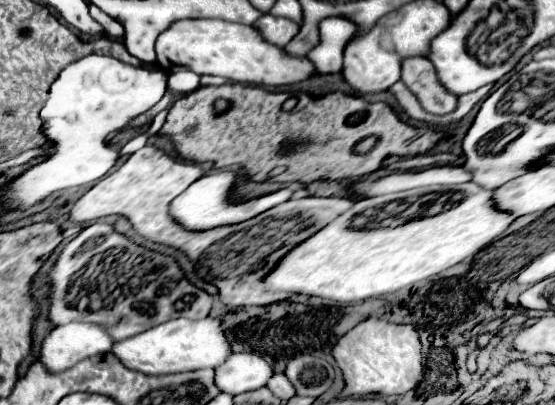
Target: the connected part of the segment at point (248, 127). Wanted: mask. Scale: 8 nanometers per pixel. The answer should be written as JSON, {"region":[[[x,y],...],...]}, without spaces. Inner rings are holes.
{"region":[[[234,84],[204,86],[194,94],[180,98],[170,108],[160,134],[168,134],[180,156],[186,160],[210,160],[216,168],[238,164],[250,180],[272,180],[284,184],[300,182],[304,186],[312,182],[356,180],[364,174],[374,174],[382,168],[384,158],[430,154],[446,138],[444,132],[436,132],[432,126],[404,124],[388,104],[372,104],[366,120],[356,124],[352,116],[362,108],[368,108],[362,98],[342,92],[310,98],[304,92],[268,92],[264,88],[244,84],[240,84],[238,90],[234,90]],[[216,98],[232,98],[232,106],[224,112],[216,112]],[[372,134],[378,136],[376,146],[368,154],[356,154],[354,144]]]}

